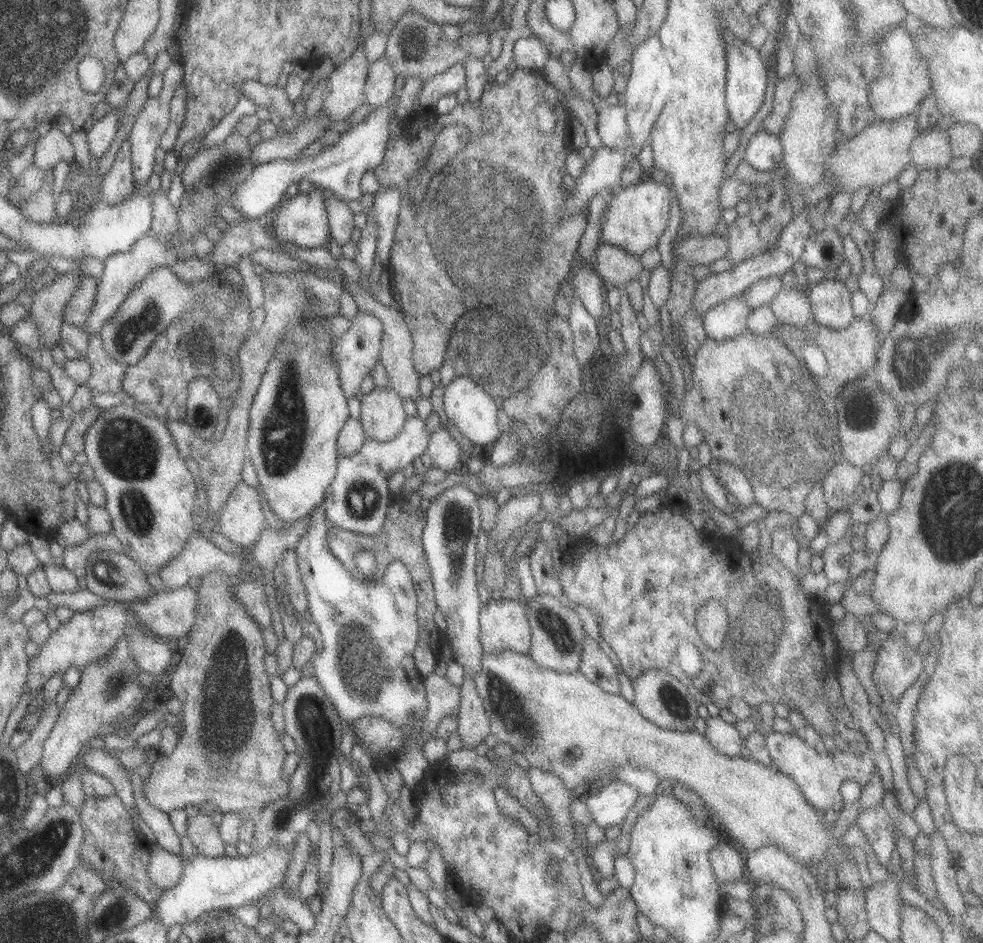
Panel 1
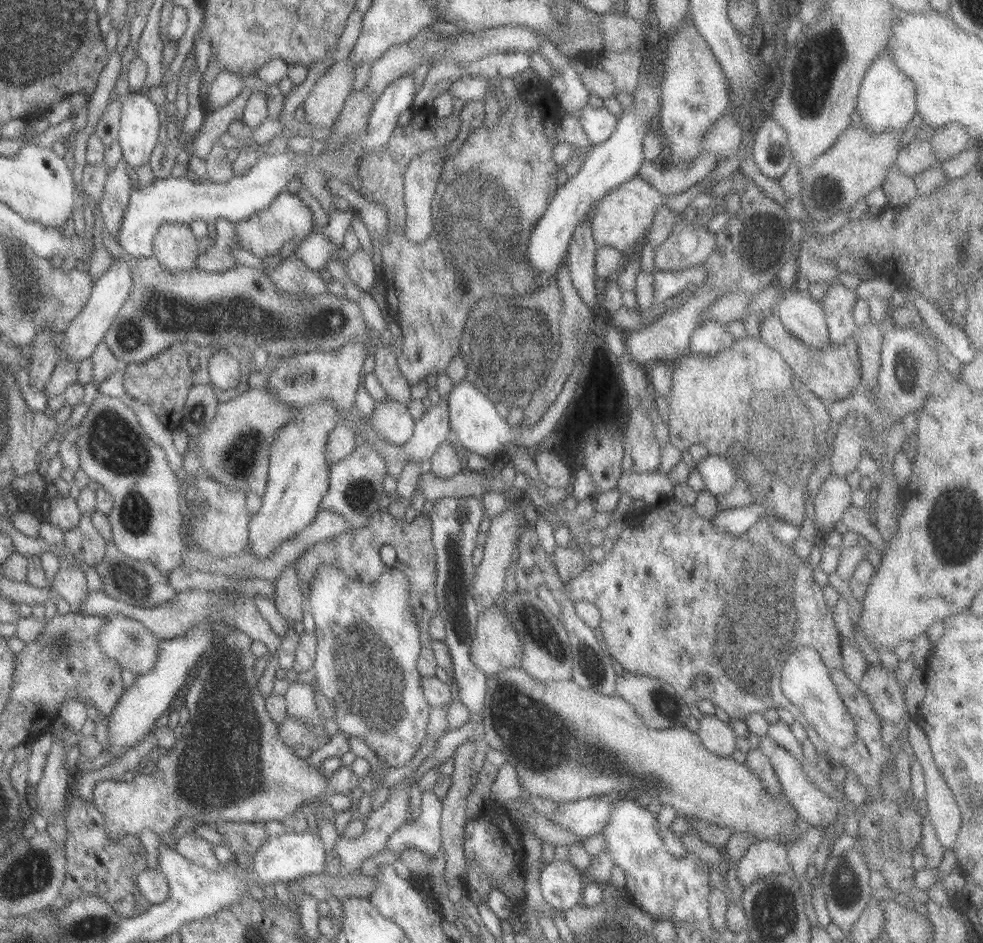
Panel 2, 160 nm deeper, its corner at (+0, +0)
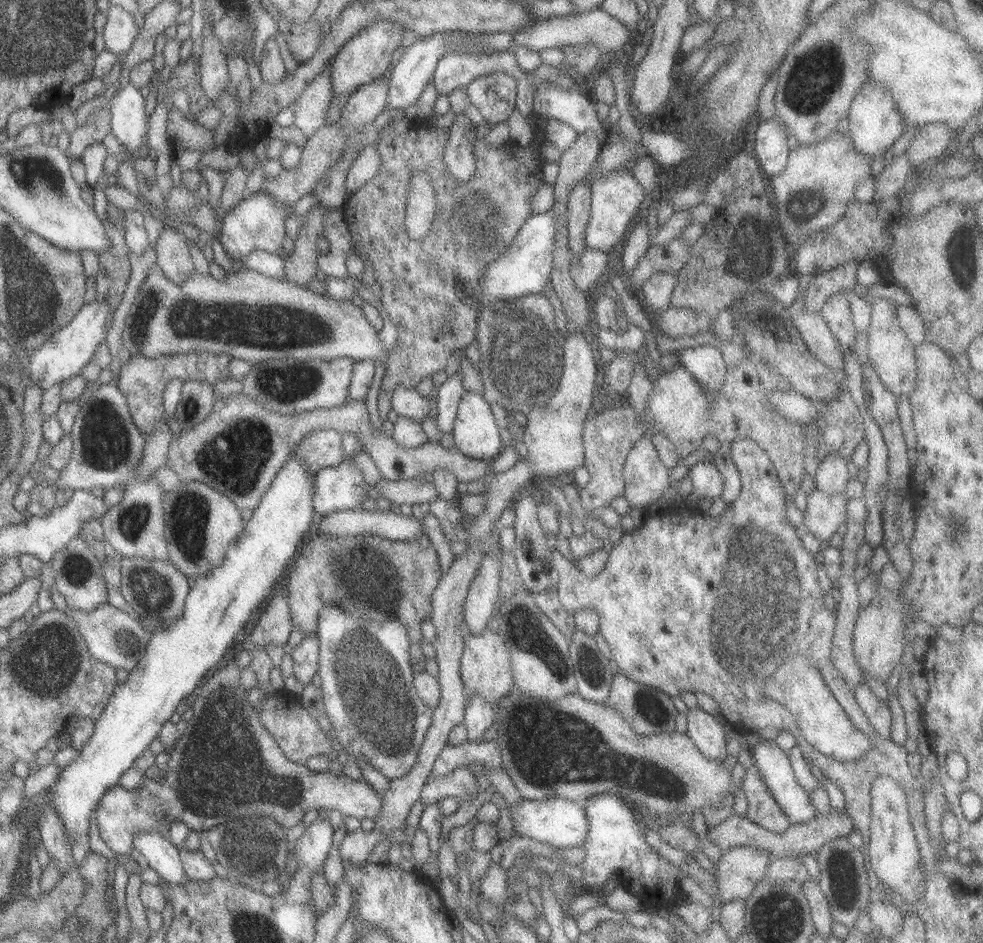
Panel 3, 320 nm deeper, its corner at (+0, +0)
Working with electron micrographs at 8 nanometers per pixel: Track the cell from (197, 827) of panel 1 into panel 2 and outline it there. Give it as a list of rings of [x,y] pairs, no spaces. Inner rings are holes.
[[[186,832],[182,837],[176,839],[172,847],[176,852],[187,859],[189,863],[203,868],[207,872],[213,872],[218,868],[217,860],[211,853],[211,845],[196,837],[193,832]]]

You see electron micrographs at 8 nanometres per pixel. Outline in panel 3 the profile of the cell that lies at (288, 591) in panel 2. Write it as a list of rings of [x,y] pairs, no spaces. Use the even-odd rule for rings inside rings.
[[[286,593],[271,594],[269,606],[259,614],[257,623],[247,638],[257,649],[263,649],[268,644],[283,646],[286,644],[292,624],[289,618]]]

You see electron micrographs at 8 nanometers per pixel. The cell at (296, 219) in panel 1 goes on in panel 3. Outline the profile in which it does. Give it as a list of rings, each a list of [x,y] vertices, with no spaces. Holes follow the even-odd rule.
[[[263,192],[248,194],[228,211],[220,222],[217,239],[221,248],[231,262],[237,262],[253,250],[264,250],[269,254],[281,254],[285,231],[283,218],[291,215],[292,206],[277,204]]]

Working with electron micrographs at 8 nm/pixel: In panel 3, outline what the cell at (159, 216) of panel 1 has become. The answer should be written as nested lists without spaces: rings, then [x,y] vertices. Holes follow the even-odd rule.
[[[160,229],[153,248],[156,265],[169,282],[181,285],[195,272],[187,252],[185,237],[177,229]]]

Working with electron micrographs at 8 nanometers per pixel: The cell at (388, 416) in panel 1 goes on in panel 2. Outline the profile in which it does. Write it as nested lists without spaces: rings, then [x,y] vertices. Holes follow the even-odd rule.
[[[383,398],[383,401],[375,401],[369,419],[373,432],[383,438],[389,444],[401,446],[409,440],[413,433],[414,420],[408,410],[391,398]]]

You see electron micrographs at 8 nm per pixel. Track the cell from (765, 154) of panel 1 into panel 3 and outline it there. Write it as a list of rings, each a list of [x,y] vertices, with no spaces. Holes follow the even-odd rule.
[[[775,117],[765,119],[765,121],[759,120],[752,138],[752,147],[749,152],[753,150],[752,155],[757,159],[763,175],[766,178],[774,177],[780,170],[783,170],[788,157],[789,150],[787,149],[787,139],[784,128]]]

